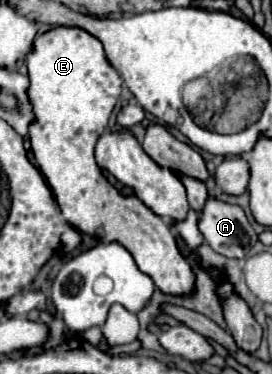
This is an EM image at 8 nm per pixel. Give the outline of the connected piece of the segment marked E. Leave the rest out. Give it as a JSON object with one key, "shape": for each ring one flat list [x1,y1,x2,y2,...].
{"shape":[[57,27,57,29,51,29,35,39,35,49,27,55,25,63,27,63,29,79,31,79,29,99,31,99,31,105,35,111,35,119,37,119,29,127,31,149,33,149,35,161,39,165,41,173,45,175,67,223,87,235,99,235,99,231,103,231,103,239,107,243,115,241,115,243,123,245,133,255,137,267,143,273,147,273,163,293,171,293,171,295,191,293,193,283,195,283,193,267,181,255,177,241,173,239,167,223,159,215,155,215,149,207,145,207,137,197,123,197,103,177,101,169,95,163,95,157,93,157,95,143,103,135,109,115,113,113,113,107,115,107,115,103,121,95,121,87,123,87,119,73,111,67,111,63,105,57,101,41,77,27]]}

